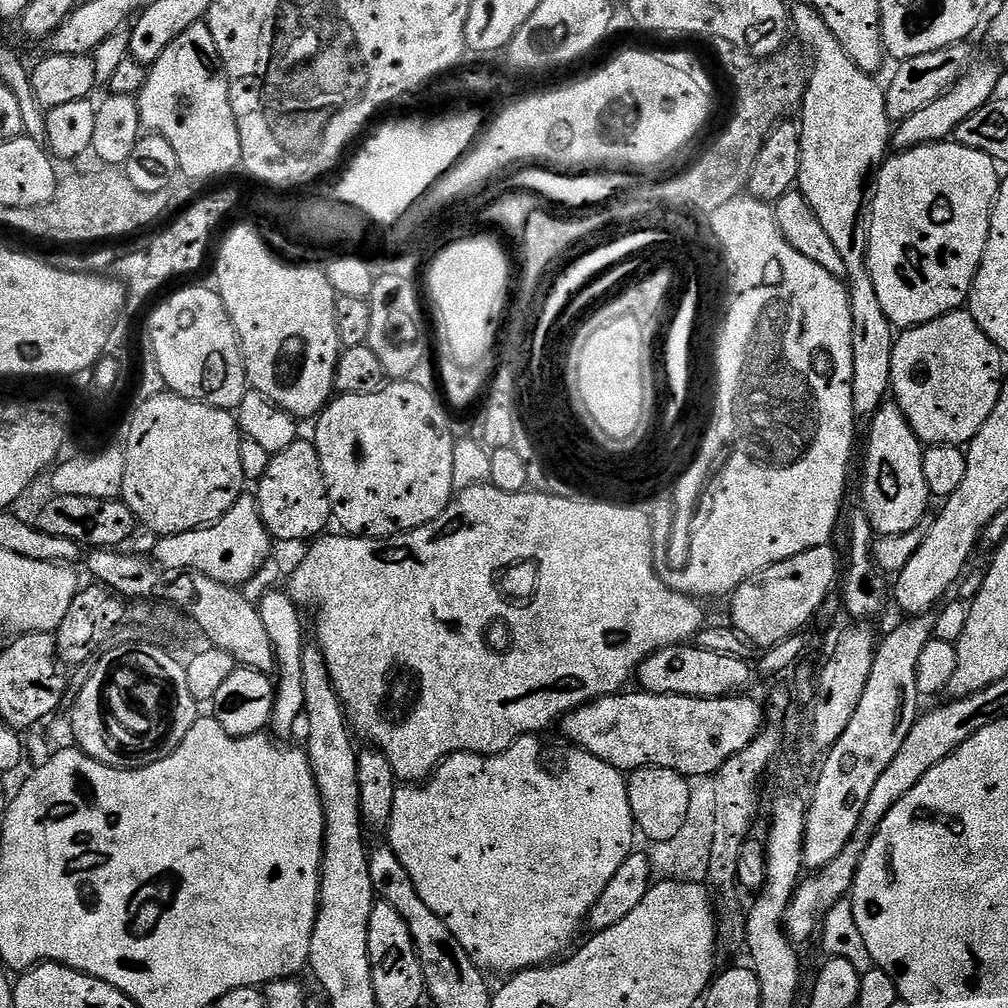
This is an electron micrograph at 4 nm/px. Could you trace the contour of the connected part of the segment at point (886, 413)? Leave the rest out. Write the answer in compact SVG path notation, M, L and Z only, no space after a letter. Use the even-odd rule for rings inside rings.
M885 402L867 425L868 453L864 456L862 508L888 534L908 532L921 523L930 493L922 474L924 448L895 402Z

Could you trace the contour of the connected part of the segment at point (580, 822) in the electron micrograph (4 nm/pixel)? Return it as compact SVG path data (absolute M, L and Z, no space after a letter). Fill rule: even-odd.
M529 734L520 737L511 748L497 752L495 756L477 756L475 752L456 752L441 760L436 770L427 777L426 782L395 789L392 813L386 827L387 847L391 848L406 874L410 876L410 882L418 890L418 898L422 898L428 909L446 925L459 951L481 969L493 968L496 972L504 972L503 974L523 972L526 968L543 966L563 957L573 947L572 935L575 934L576 927L587 917L589 909L600 897L600 892L608 885L610 878L618 874L618 866L622 866L622 862L626 862L626 858L634 851L632 845L634 821L628 801L628 782L625 773L602 762L589 752L576 750L573 751L573 756L565 758L564 773L560 777L551 776L540 765L540 748L536 745L536 740L535 735Z

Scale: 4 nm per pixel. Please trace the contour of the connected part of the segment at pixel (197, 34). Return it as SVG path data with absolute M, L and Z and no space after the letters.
M201 22L190 26L166 50L162 50L162 58L158 58L147 69L144 85L138 93L140 106L140 123L169 144L176 155L175 167L180 167L184 176L192 180L212 180L215 176L224 176L235 168L241 167L240 135L236 119L228 97L228 79L225 78L222 65L216 54L214 38L210 34L207 23Z

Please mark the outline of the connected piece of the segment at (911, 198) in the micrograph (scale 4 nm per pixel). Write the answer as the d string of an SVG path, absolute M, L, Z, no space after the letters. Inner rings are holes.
M939 142L918 145L908 151L897 151L889 155L880 165L874 176L874 191L870 196L870 219L868 221L868 273L872 275L874 290L878 290L878 302L882 302L882 310L893 326L900 330L915 328L917 324L925 324L945 316L948 312L963 309L968 302L974 278L980 269L982 254L986 250L986 242L990 234L992 207L996 204L996 195L1002 179L1001 169L997 161L992 160L982 150L970 150L970 146L962 146L955 142Z

